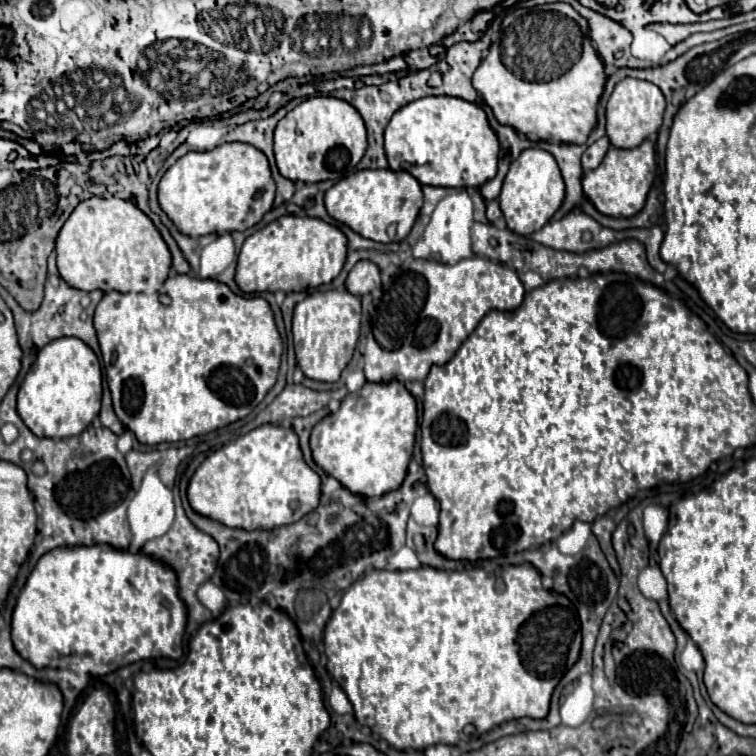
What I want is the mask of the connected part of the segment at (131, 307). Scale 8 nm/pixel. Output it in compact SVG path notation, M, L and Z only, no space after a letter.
M172 273L154 295L110 291L94 313L106 381L118 419L140 443L156 445L210 433L246 417L274 387L284 351L270 303L262 297L242 297L214 279Z

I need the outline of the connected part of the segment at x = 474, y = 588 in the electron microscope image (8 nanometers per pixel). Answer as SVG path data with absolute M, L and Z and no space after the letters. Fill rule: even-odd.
M524 563L524 565L512 565L504 571L496 571L496 573L486 573L482 567L472 567L472 569L464 569L464 571L440 571L440 569L434 569L434 567L420 567L420 569L414 569L414 571L386 571L386 569L372 569L372 571L366 571L358 581L354 581L342 595L340 599L340 605L334 609L332 617L328 619L326 623L326 629L324 629L324 651L328 655L328 663L326 663L326 669L328 673L332 675L332 679L336 679L340 683L340 687L346 691L352 707L354 707L354 715L358 719L360 725L366 725L370 727L376 735L380 735L382 739L386 739L394 749L418 749L418 751L424 751L426 747L430 745L438 745L438 743L444 743L444 745L458 745L460 741L468 741L470 737L480 737L482 733L488 733L492 727L504 723L504 721L512 721L512 719L522 719L522 717L532 717L532 719L544 719L548 715L548 709L550 709L550 697L552 697L552 691L554 687L560 683L566 667L572 667L578 657L580 657L580 647L582 647L582 633L580 633L580 619L578 619L578 613L576 613L576 607L570 603L570 599L566 599L564 595L560 593L554 593L554 591L544 591L542 587L542 581L540 581L540 573L530 565L530 563ZM468 725L474 725L474 733L466 733L466 727Z

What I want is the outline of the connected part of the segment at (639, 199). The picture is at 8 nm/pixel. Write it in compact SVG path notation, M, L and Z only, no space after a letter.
M646 139L640 147L634 149L616 149L612 147L600 167L588 171L582 179L584 193L594 203L594 207L610 217L632 217L636 215L644 203L646 195L654 183L654 171L656 171L656 159L654 159L654 143Z

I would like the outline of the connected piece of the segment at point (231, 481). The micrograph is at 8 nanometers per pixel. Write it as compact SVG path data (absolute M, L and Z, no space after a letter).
M266 423L238 437L236 441L220 447L210 457L206 457L202 465L196 469L194 477L190 479L188 501L194 507L194 511L202 511L202 515L210 515L210 519L218 519L220 523L226 523L228 527L242 527L246 531L274 529L288 523L296 523L306 513L318 507L320 477L316 471L312 471L306 465L300 445L298 445L298 435L294 433L294 429Z

